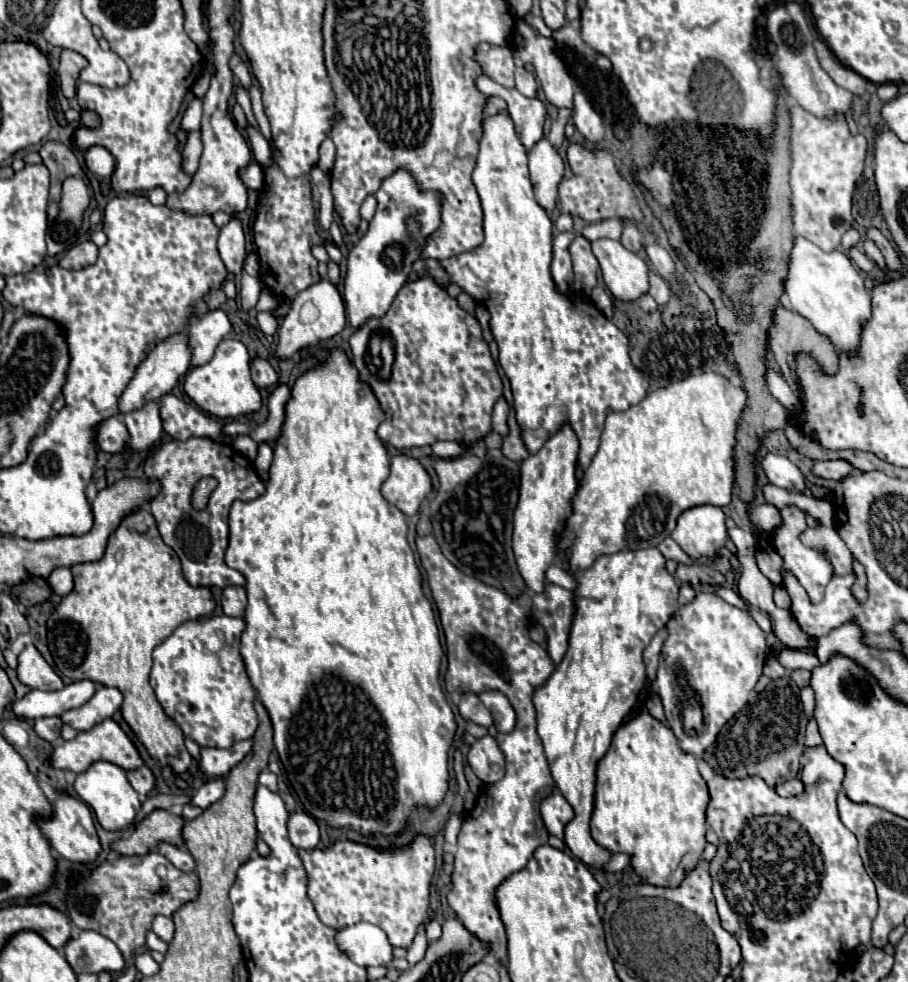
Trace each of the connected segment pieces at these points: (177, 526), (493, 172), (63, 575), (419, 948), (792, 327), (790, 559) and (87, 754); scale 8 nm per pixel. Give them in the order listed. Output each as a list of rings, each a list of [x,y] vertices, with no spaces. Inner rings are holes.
[[[192,437],[188,441],[172,439],[158,447],[156,453],[146,459],[144,475],[146,479],[160,483],[160,491],[150,501],[150,509],[164,543],[178,553],[186,581],[194,587],[244,585],[242,573],[224,563],[224,551],[228,547],[230,505],[236,499],[252,501],[264,493],[264,481],[258,477],[252,463],[244,459],[244,455],[240,455],[234,447],[222,441],[214,441],[208,437]],[[202,477],[216,477],[218,487],[210,495],[208,507],[204,511],[194,511],[190,501],[194,487]]]
[[[506,111],[484,117],[480,153],[472,179],[484,209],[484,243],[474,251],[460,253],[440,263],[452,275],[452,281],[464,289],[464,293],[472,295],[492,315],[490,327],[498,343],[498,362],[510,379],[516,419],[522,427],[528,451],[536,453],[544,441],[556,433],[564,421],[568,421],[580,439],[576,473],[580,479],[600,445],[604,422],[612,407],[620,405],[622,411],[626,411],[630,405],[638,403],[646,395],[648,381],[630,363],[626,335],[608,321],[602,311],[584,303],[580,297],[564,297],[556,291],[554,281],[550,279],[553,224],[548,213],[534,201],[536,197],[528,175],[528,151],[520,143],[512,117]]]
[[[60,567],[60,569],[54,569],[52,571],[52,575],[48,577],[48,583],[50,583],[50,587],[52,587],[52,591],[54,593],[58,593],[58,595],[68,595],[70,591],[72,591],[72,587],[74,587],[74,581],[72,581],[72,571],[70,569],[66,569],[66,567]]]
[[[420,925],[420,927],[418,927],[418,933],[416,933],[414,941],[412,941],[412,945],[408,947],[408,955],[406,955],[406,959],[410,961],[410,965],[418,963],[418,961],[424,957],[424,953],[426,953],[426,947],[428,947],[426,931],[424,931],[424,925]]]
[[[776,305],[774,307],[774,313],[772,313],[772,327],[768,331],[768,345],[770,345],[770,351],[774,353],[774,359],[784,375],[784,379],[788,381],[788,385],[792,387],[792,391],[796,395],[800,395],[800,387],[798,387],[798,377],[794,373],[794,355],[800,353],[800,351],[806,351],[808,355],[812,355],[826,373],[836,373],[836,367],[838,367],[838,355],[836,355],[836,347],[832,347],[832,343],[828,343],[828,339],[824,339],[824,335],[820,335],[812,323],[808,323],[808,319],[804,319],[802,315],[782,307],[782,305]]]
[[[786,505],[780,509],[780,517],[782,517],[782,523],[780,523],[780,527],[774,529],[776,531],[774,533],[774,549],[782,557],[782,571],[796,575],[796,579],[806,589],[812,603],[818,603],[824,597],[824,589],[834,575],[832,563],[828,563],[828,557],[820,555],[820,551],[812,551],[812,547],[804,547],[804,543],[800,543],[800,531],[804,531],[804,527],[808,527],[806,519],[804,519],[806,515],[800,507]]]
[[[106,719],[106,721],[102,721],[100,725],[92,727],[90,731],[78,733],[76,739],[66,741],[64,745],[56,747],[54,753],[52,753],[52,765],[54,765],[56,769],[70,769],[70,771],[74,771],[74,773],[86,771],[94,761],[100,761],[100,759],[102,759],[102,761],[110,761],[110,763],[114,763],[114,765],[126,769],[126,771],[130,771],[130,769],[140,769],[140,767],[144,765],[144,761],[142,761],[142,757],[140,757],[136,745],[132,743],[132,739],[122,731],[122,727],[120,727],[114,719]]]

